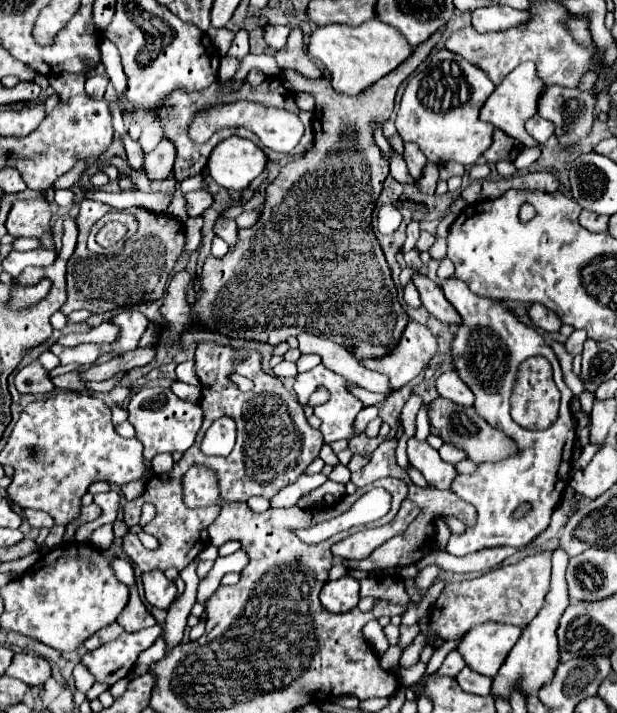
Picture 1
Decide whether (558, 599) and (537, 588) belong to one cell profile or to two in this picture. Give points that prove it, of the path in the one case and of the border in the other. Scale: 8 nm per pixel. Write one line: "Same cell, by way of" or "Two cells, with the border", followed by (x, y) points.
Two cells, with the border (523, 628), (529, 625), (542, 609), (542, 606), (546, 604), (545, 597), (550, 590), (550, 574), (552, 569), (551, 550)

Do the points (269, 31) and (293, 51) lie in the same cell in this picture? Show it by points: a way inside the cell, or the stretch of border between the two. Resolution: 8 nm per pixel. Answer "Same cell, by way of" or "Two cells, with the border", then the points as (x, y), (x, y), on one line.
Two cells, with the border (277, 51), (279, 49), (282, 49), (286, 45), (288, 36), (292, 31), (292, 27)

